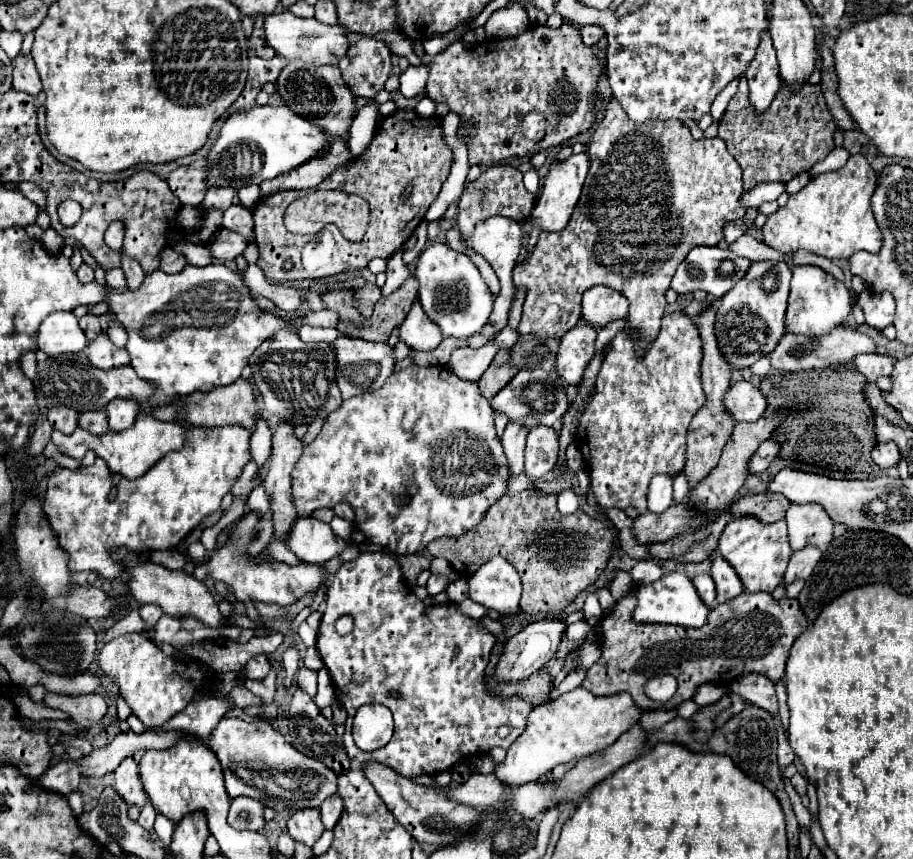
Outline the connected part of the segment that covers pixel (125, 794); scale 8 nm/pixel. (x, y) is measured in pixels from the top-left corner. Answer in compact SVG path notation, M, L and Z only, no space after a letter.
M124 759L120 767L114 771L114 789L120 793L120 797L130 805L142 809L148 801L144 795L144 789L140 785L140 775L138 775L138 763L134 759Z

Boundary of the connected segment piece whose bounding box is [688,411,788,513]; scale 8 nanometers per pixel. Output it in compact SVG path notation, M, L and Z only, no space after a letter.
M780 411L780 415L776 415L776 419L758 419L756 423L736 423L734 431L722 451L720 463L716 469L712 469L712 473L704 479L704 483L700 483L688 497L688 501L700 509L700 511L712 511L712 513L724 513L726 507L732 503L732 499L736 499L738 489L744 485L744 479L748 477L748 459L754 455L754 451L758 449L758 445L766 439L772 437L772 431L784 421L784 415L788 415L788 411Z

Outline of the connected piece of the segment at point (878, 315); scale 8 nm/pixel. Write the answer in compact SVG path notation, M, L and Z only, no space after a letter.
M868 289L868 291L860 293L858 305L862 307L862 311L866 315L866 323L874 329L884 329L894 319L894 299L886 291L876 293L876 291Z

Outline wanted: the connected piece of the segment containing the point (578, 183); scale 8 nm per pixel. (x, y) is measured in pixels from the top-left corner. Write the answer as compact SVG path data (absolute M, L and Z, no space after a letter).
M578 153L578 155L572 155L570 159L566 159L564 163L552 163L550 165L550 171L544 179L544 187L542 187L542 195L540 199L536 201L530 217L526 219L532 227L538 227L540 231L562 231L568 221L570 221L570 215L580 199L580 191L582 191L582 185L584 185L584 179L586 179L586 173L590 169L590 159L588 159L588 153Z

